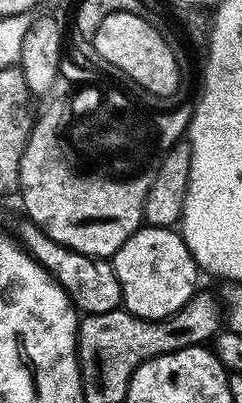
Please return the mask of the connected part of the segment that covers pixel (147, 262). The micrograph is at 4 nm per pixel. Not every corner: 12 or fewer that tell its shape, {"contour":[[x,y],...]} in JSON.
{"contour":[[142,226],[111,263],[124,311],[175,314],[198,291],[180,231]]}

